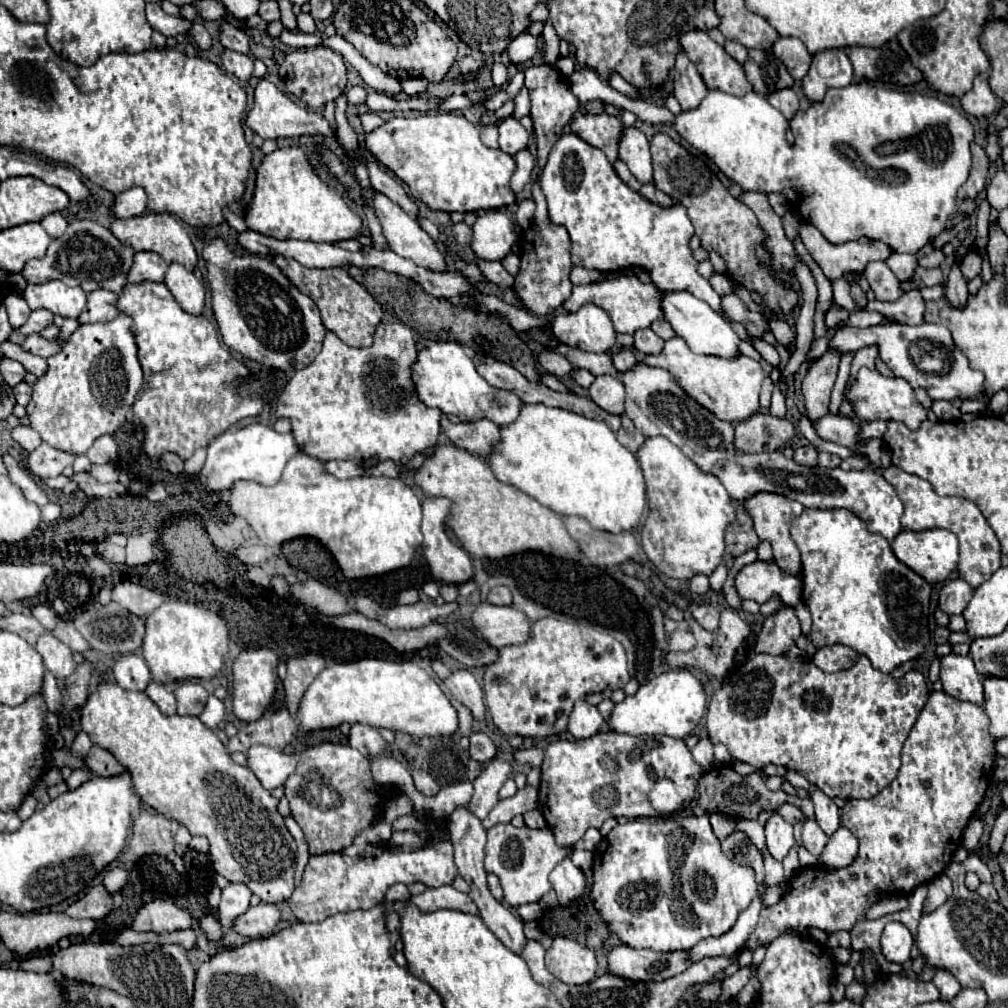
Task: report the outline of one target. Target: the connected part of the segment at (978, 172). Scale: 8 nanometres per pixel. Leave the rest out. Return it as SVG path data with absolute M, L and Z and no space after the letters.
M976 143L970 145L970 151L972 151L972 169L970 169L968 181L966 181L964 187L962 187L962 193L964 193L964 197L968 197L968 199L976 199L976 195L978 195L978 193L984 189L984 185L986 185L986 175L988 175L990 163L988 163L988 157L986 157L984 149L978 147Z

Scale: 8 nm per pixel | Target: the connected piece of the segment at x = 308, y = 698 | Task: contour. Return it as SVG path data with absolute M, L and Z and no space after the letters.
M360 659L326 667L306 689L298 719L302 731L334 729L344 721L386 727L416 737L452 737L458 731L458 711L438 683L414 661Z

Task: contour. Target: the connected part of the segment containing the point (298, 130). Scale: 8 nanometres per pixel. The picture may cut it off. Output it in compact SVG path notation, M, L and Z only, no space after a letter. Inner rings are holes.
M262 79L254 91L254 107L246 117L246 125L258 133L262 139L278 139L278 137L302 137L302 135L322 135L334 137L334 129L330 123L314 111L308 111L302 105L296 105L286 93L282 93L274 83Z

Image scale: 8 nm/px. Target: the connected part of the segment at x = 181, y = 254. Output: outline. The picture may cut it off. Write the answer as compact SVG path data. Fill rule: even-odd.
M148 213L148 215L132 217L132 221L118 219L110 225L110 231L114 233L114 237L118 237L118 241L126 241L126 245L130 245L136 251L152 251L152 253L162 255L166 263L180 263L188 271L192 271L198 263L196 251L190 243L186 229L170 213Z

